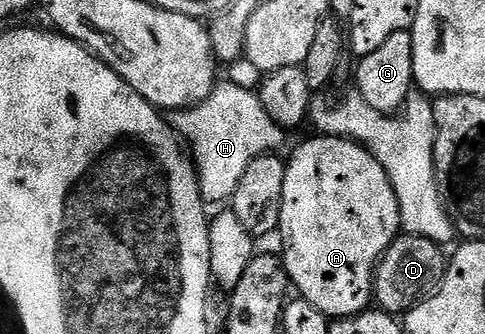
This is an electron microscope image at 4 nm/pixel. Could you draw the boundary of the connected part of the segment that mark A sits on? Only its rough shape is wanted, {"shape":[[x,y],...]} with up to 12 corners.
{"shape":[[359,143],[287,156],[278,236],[291,286],[329,317],[369,310],[401,234]]}

